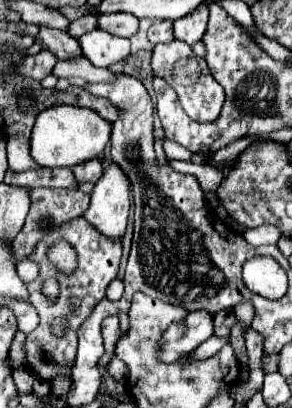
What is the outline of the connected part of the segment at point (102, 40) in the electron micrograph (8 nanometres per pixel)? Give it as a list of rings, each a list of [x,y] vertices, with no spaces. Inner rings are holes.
[[[95,29],[91,33],[85,33],[81,39],[81,49],[83,55],[95,65],[95,67],[109,67],[115,65],[123,59],[127,59],[131,43],[129,39],[123,37],[115,37],[107,31]]]

